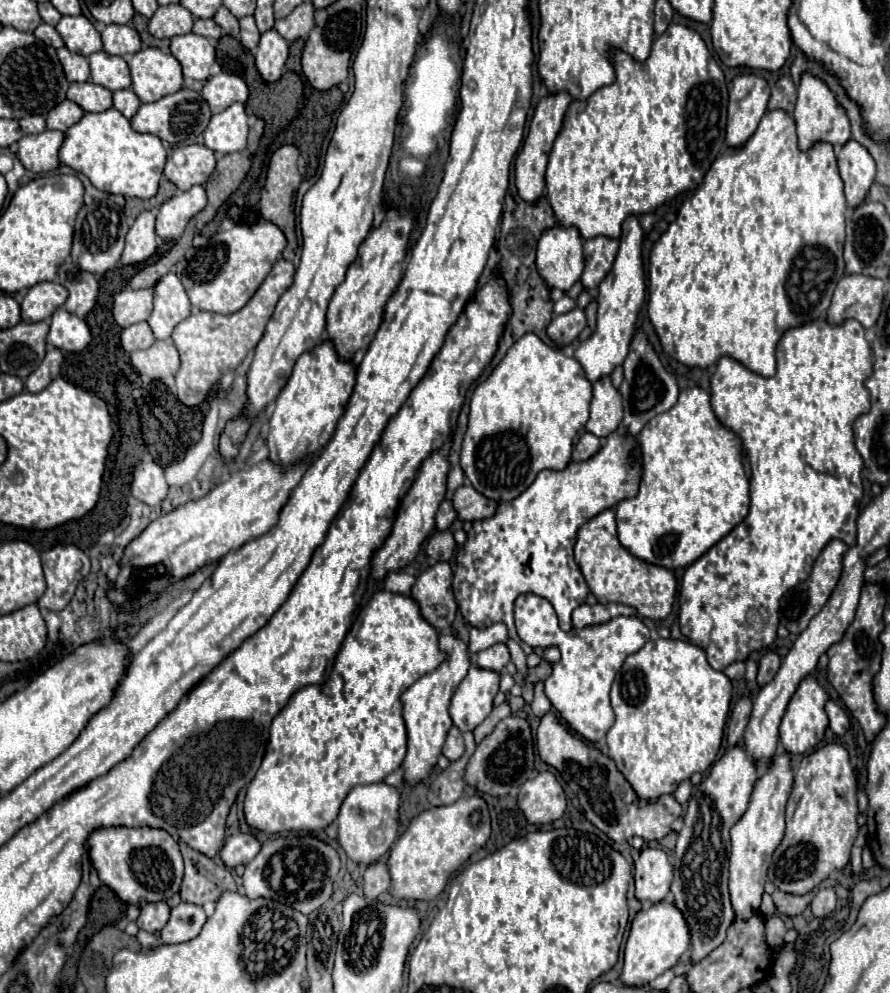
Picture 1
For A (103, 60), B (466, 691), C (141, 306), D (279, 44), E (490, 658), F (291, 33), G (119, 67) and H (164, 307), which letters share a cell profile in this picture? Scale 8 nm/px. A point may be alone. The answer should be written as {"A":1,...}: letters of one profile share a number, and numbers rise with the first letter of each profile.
{"A":1,"B":2,"C":3,"D":4,"E":5,"F":6,"G":1,"H":7}

